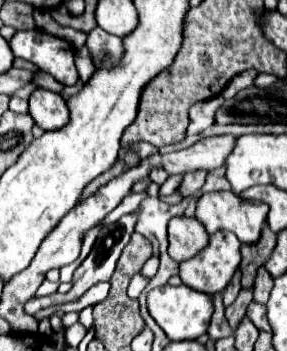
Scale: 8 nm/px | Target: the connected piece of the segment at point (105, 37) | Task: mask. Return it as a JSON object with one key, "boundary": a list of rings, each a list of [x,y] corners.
{"boundary":[[[95,28],[87,36],[87,48],[95,60],[95,68],[101,68],[102,62],[117,62],[121,58],[121,40],[119,36],[109,34],[101,28]]]}

